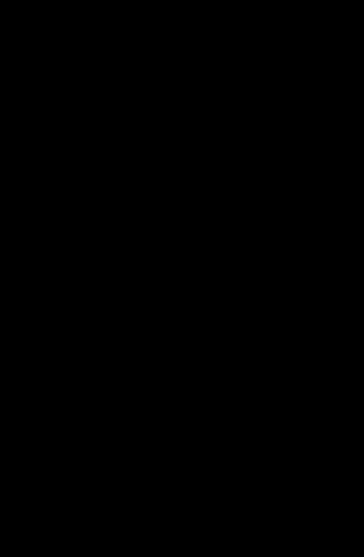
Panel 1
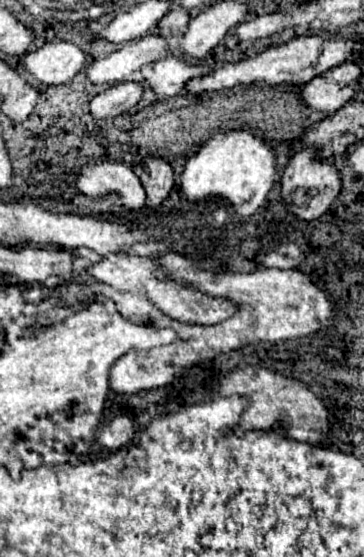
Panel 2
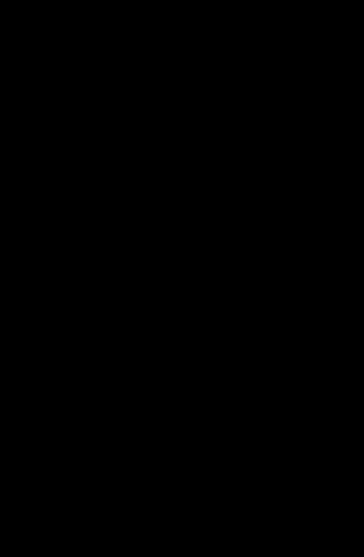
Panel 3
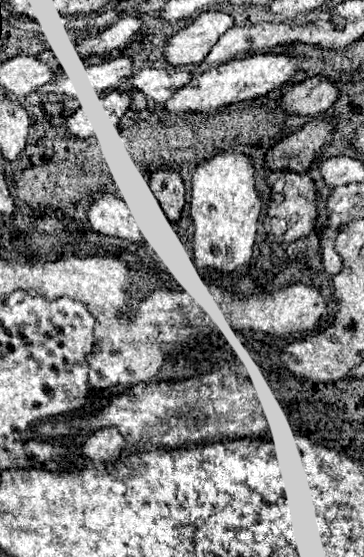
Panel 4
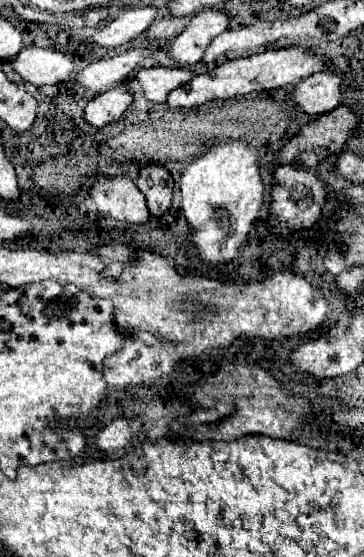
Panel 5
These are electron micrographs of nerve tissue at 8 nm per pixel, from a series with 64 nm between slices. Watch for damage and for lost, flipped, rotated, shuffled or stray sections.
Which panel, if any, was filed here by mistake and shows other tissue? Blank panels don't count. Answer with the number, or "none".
none

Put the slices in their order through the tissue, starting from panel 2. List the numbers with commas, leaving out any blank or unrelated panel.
2, 5, 4

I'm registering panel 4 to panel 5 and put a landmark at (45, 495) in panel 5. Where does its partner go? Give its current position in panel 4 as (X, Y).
(34, 500)

